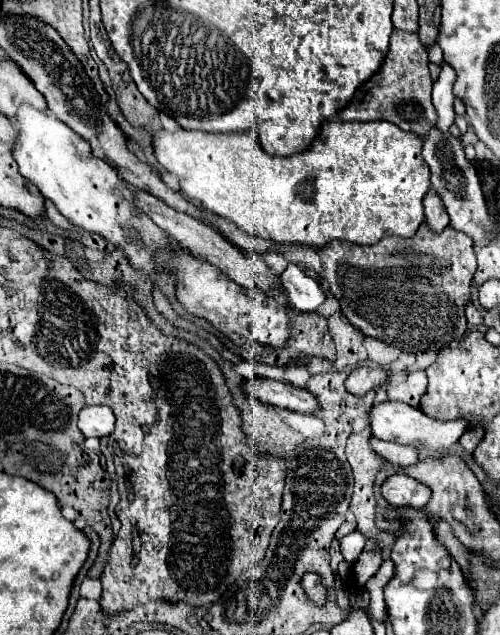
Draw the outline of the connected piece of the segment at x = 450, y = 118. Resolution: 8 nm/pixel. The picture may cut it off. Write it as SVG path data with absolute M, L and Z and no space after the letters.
M442 64L440 78L436 80L434 90L432 90L432 102L434 102L436 114L438 114L436 128L440 132L448 132L448 128L454 124L454 108L452 108L452 104L454 104L454 92L452 92L454 80L456 80L456 72L448 64Z

